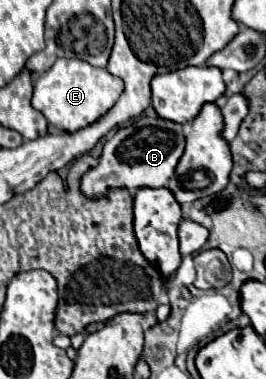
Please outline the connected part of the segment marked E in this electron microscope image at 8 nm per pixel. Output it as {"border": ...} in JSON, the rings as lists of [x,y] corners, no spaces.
{"border":[[[61,58],[35,82],[31,104],[47,118],[49,124],[65,132],[75,132],[103,116],[119,100],[121,92],[123,80],[109,74],[105,68],[95,68],[77,58]]]}

